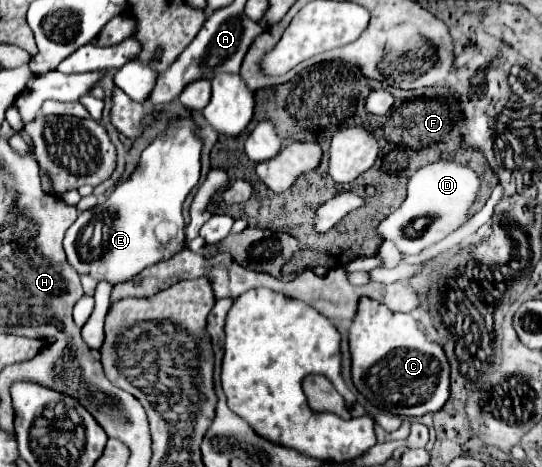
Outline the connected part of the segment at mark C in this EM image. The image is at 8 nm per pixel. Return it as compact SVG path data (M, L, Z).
M361 297L357 303L357 315L349 327L349 351L351 351L351 379L357 391L377 409L397 413L415 413L399 417L421 417L425 413L439 411L449 399L449 365L441 345L431 343L417 329L415 319L409 313L393 313L383 303L369 297Z

